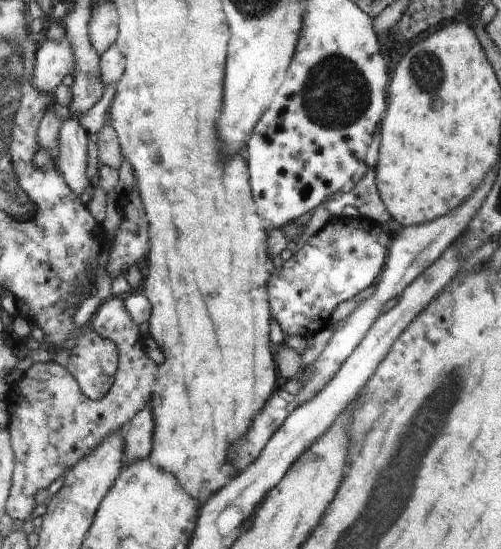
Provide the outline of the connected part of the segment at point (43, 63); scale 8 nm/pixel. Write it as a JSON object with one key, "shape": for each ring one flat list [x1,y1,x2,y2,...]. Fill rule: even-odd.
{"shape":[[70,38,64,41,43,42,37,53,34,83,40,91,57,94,68,75,76,74,78,61]]}

